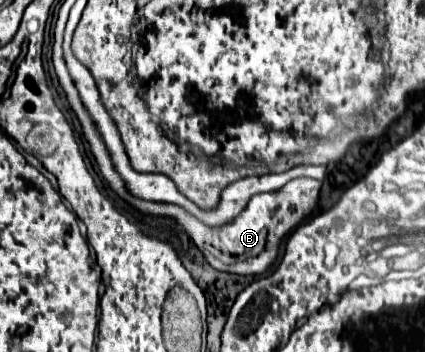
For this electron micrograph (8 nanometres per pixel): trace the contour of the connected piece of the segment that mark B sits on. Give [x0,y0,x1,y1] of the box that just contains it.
[52,38,320,276]

